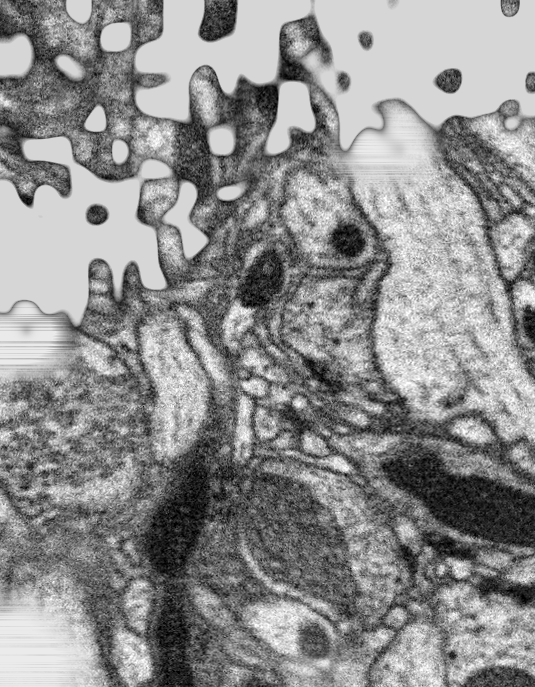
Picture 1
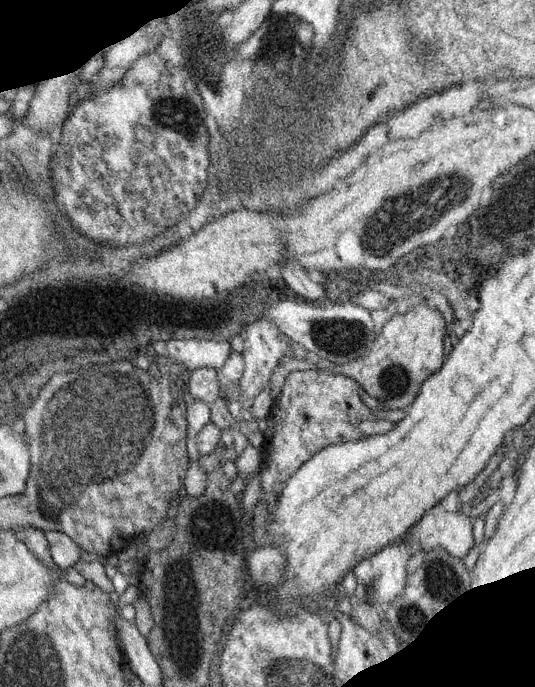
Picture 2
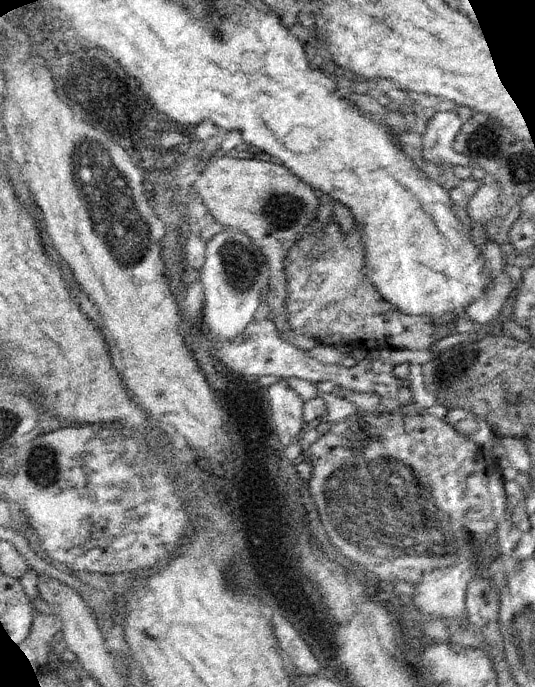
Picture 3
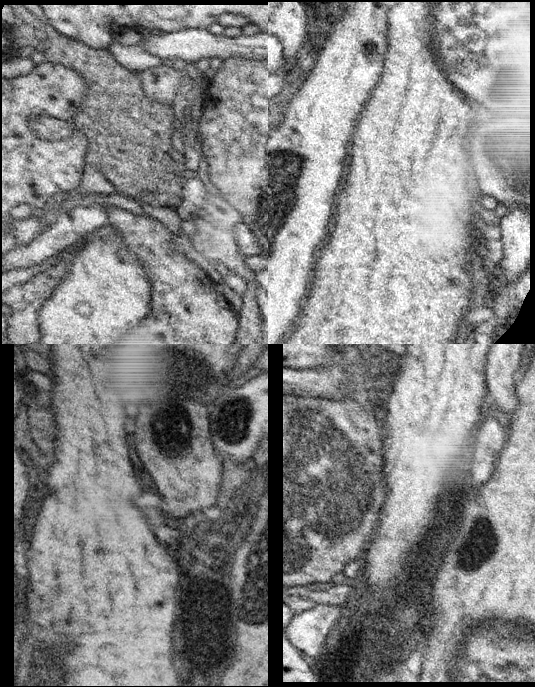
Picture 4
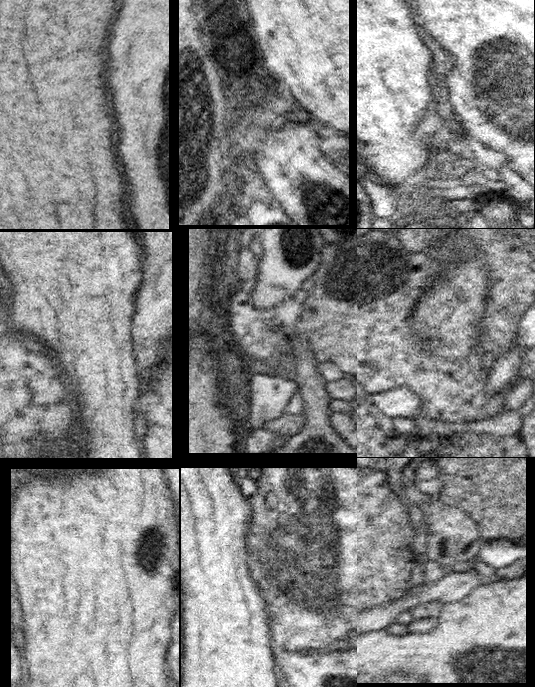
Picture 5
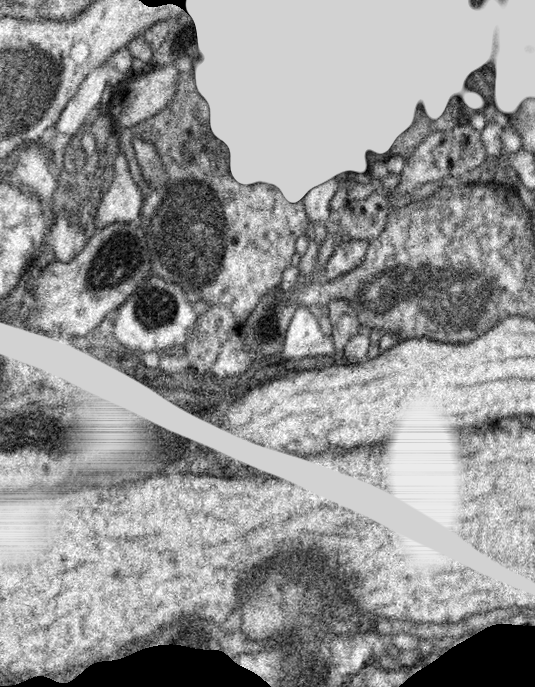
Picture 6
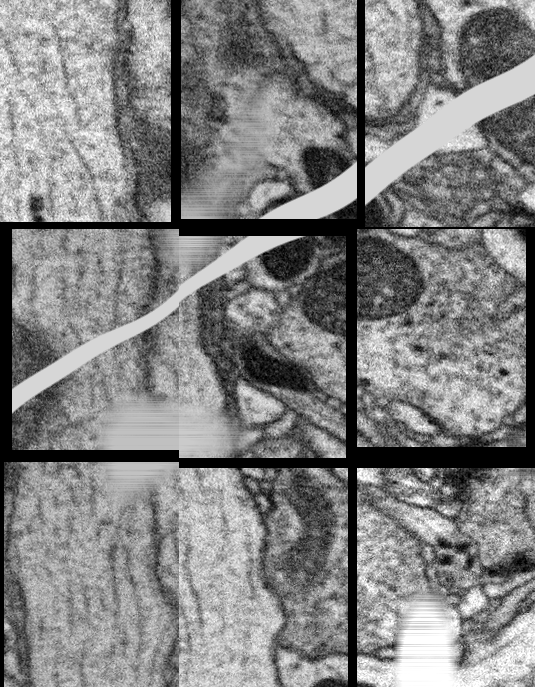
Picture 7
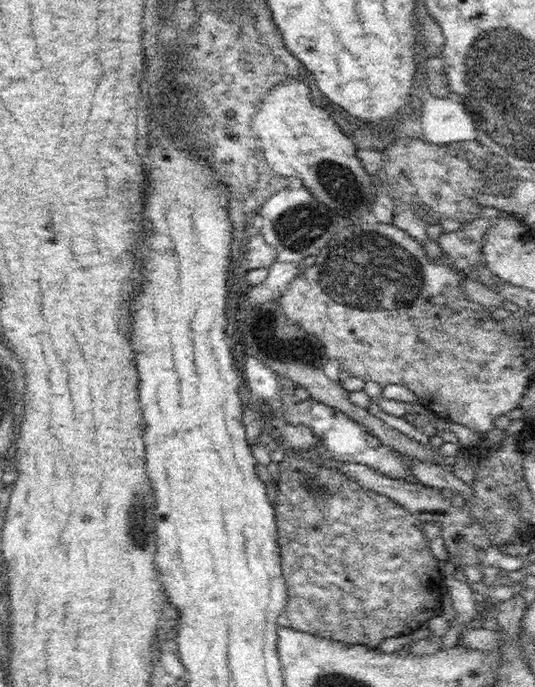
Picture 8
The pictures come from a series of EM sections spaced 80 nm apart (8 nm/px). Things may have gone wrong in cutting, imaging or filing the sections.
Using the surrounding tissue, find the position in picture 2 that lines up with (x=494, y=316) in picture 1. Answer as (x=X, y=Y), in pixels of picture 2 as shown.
(x=370, y=536)

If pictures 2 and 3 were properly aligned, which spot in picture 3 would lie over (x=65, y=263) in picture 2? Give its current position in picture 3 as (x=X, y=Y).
(x=221, y=558)

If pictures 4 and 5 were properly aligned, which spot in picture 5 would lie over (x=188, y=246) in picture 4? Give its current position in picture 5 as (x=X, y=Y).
(x=384, y=405)

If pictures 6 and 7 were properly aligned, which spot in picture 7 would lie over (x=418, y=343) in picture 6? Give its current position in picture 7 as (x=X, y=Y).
(x=251, y=527)

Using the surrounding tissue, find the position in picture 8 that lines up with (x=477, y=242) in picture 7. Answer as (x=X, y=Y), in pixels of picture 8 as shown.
(x=474, y=245)

